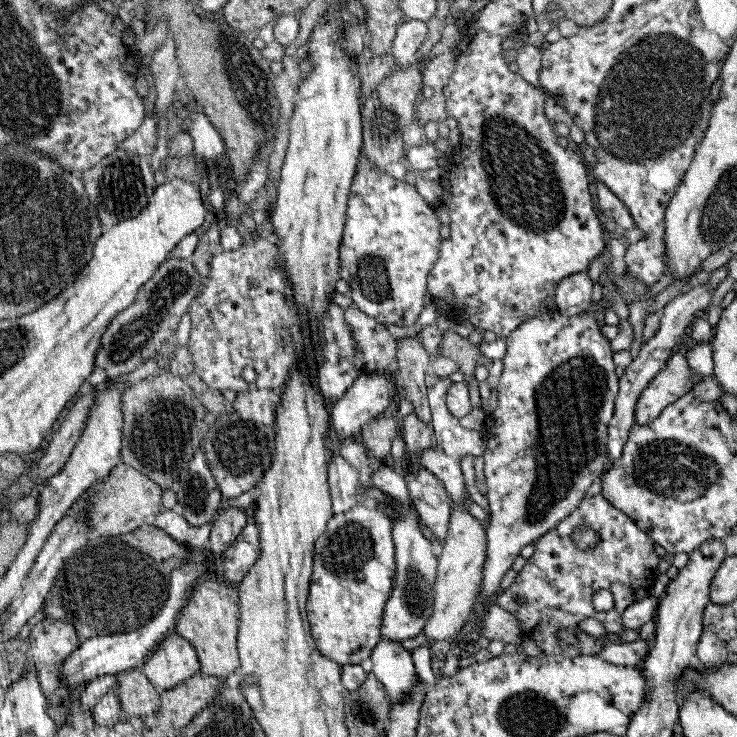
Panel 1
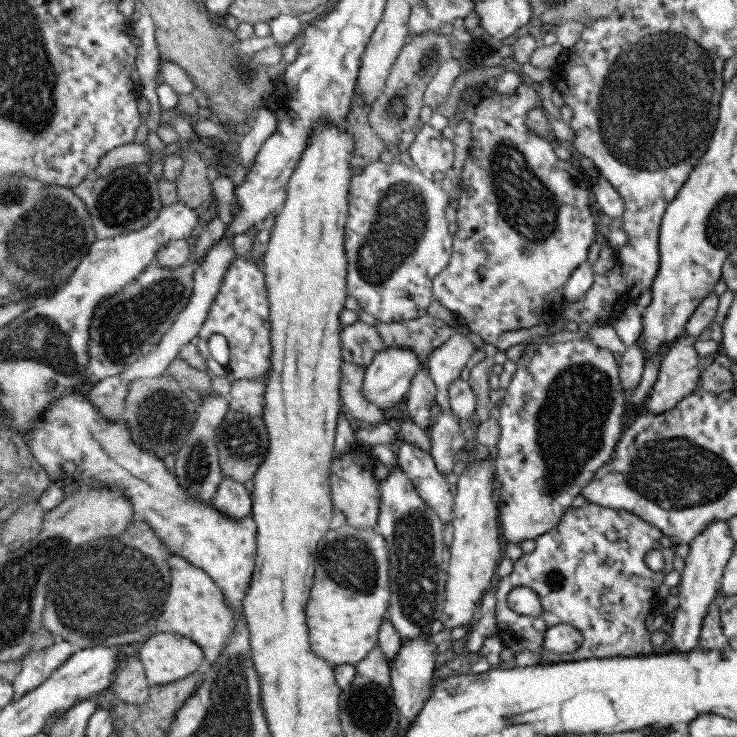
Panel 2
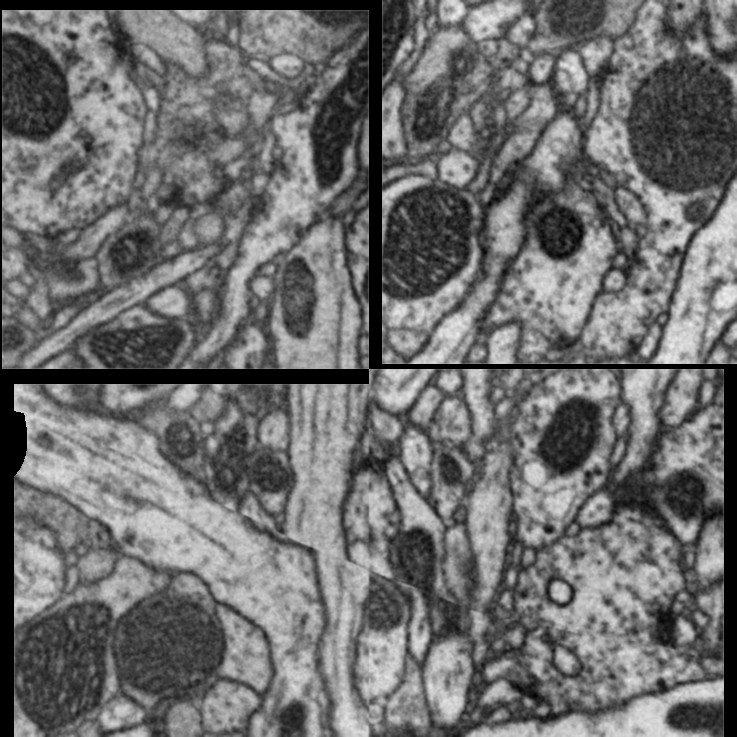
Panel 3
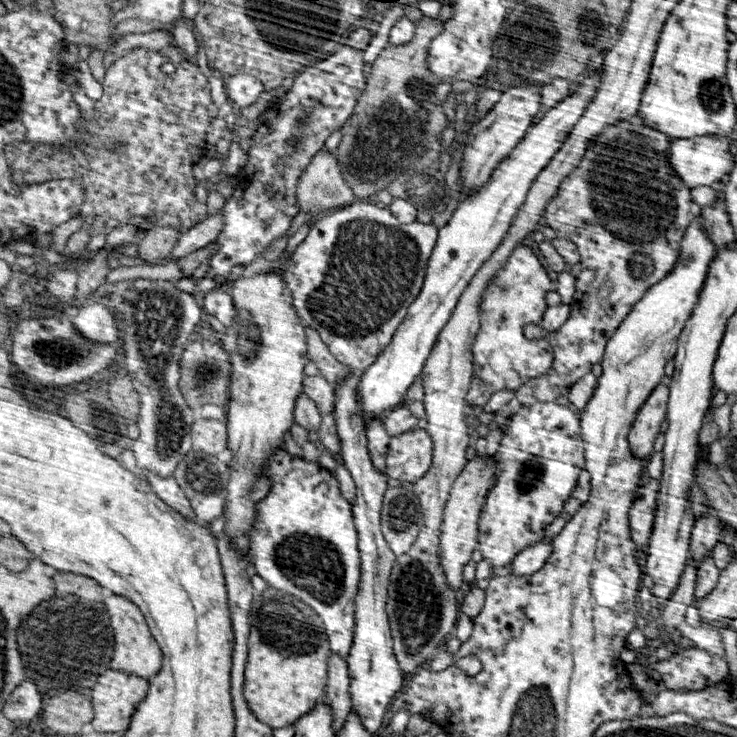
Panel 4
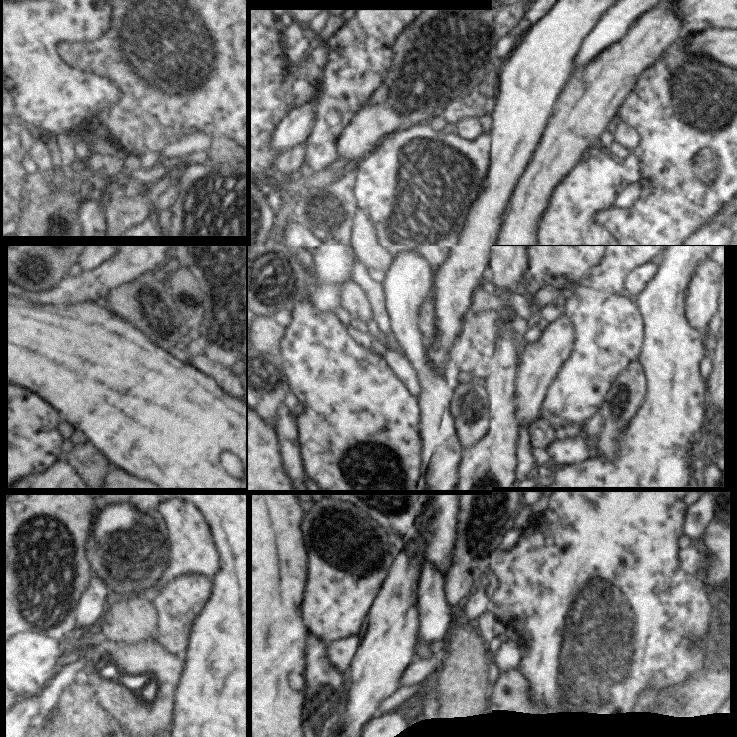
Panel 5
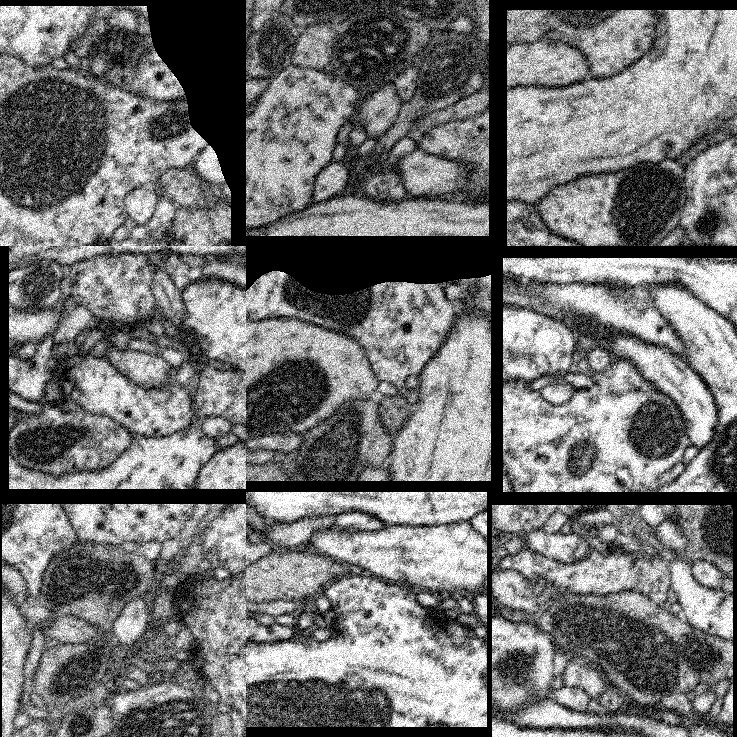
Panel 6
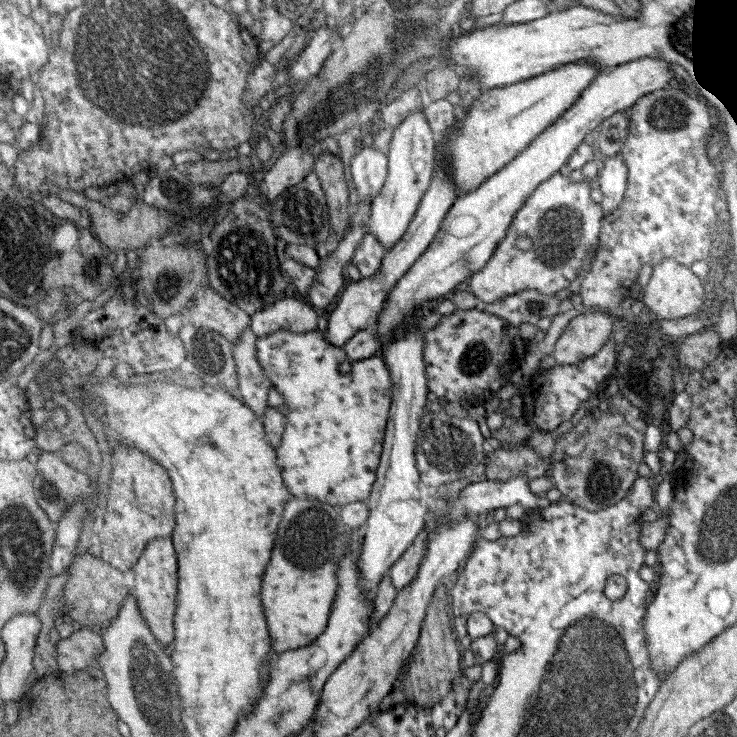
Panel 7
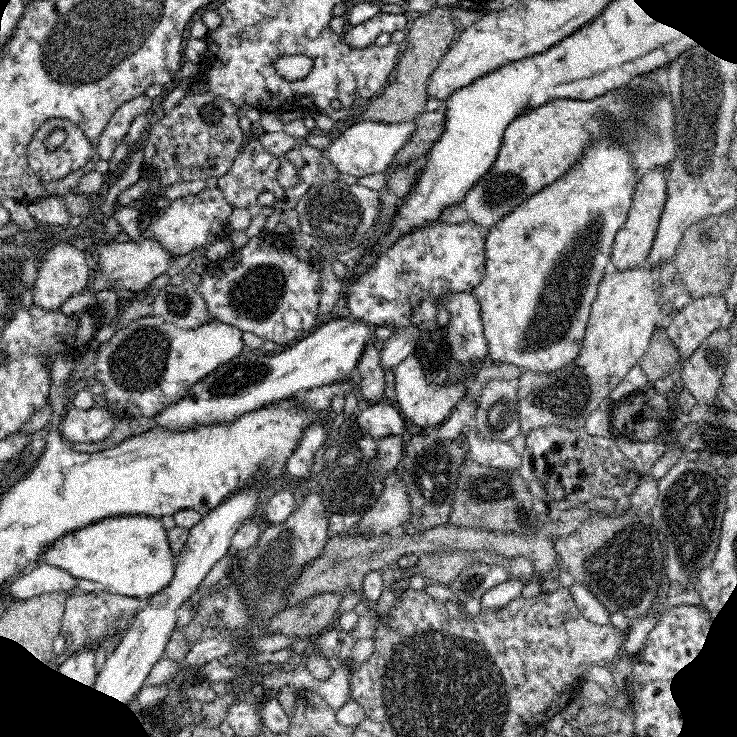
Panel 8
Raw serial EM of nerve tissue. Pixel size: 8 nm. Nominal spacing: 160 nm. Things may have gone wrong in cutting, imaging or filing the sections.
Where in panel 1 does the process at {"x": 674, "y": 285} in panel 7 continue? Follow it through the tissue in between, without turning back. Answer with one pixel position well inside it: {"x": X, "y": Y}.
{"x": 675, "y": 380}

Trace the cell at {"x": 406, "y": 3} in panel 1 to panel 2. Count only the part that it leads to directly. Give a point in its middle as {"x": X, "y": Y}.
{"x": 446, "y": 9}

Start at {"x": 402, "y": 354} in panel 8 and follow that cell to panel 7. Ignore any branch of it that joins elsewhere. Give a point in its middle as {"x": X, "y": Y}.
{"x": 360, "y": 306}

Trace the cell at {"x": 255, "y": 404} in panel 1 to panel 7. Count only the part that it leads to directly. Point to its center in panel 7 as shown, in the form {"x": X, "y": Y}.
{"x": 212, "y": 312}

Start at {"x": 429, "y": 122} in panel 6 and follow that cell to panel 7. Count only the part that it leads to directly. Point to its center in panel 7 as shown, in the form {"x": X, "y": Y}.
{"x": 330, "y": 168}

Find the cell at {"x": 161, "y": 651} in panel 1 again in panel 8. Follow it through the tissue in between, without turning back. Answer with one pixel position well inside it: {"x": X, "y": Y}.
{"x": 632, "y": 242}

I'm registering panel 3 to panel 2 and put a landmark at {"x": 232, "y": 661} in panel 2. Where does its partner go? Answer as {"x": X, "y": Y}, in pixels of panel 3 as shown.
{"x": 291, "y": 713}

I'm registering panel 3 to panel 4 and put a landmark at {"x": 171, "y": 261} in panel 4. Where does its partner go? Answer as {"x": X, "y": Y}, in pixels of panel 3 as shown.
{"x": 222, "y": 247}

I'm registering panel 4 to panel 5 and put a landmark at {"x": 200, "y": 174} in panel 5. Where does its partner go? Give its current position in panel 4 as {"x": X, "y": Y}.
{"x": 142, "y": 275}

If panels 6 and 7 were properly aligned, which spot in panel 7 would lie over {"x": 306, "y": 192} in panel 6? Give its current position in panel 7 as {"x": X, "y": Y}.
{"x": 365, "y": 376}

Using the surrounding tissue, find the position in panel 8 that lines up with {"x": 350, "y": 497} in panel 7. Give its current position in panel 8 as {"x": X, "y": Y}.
{"x": 441, "y": 216}

